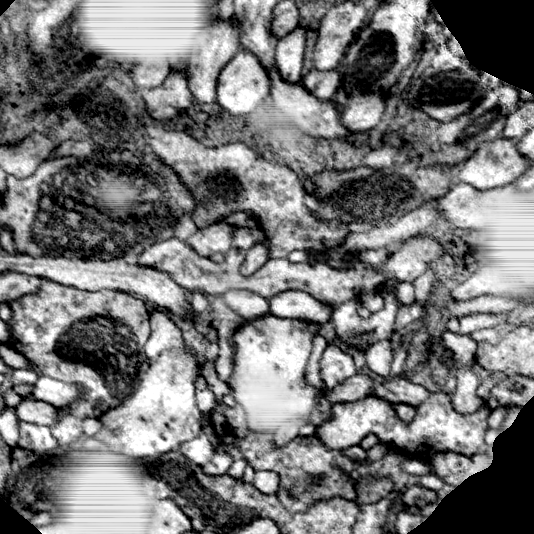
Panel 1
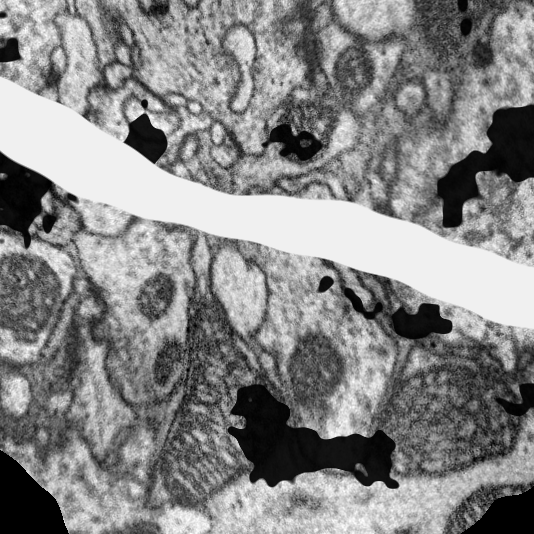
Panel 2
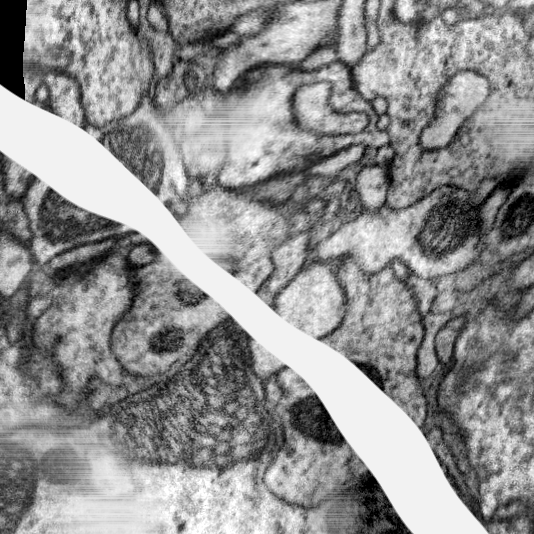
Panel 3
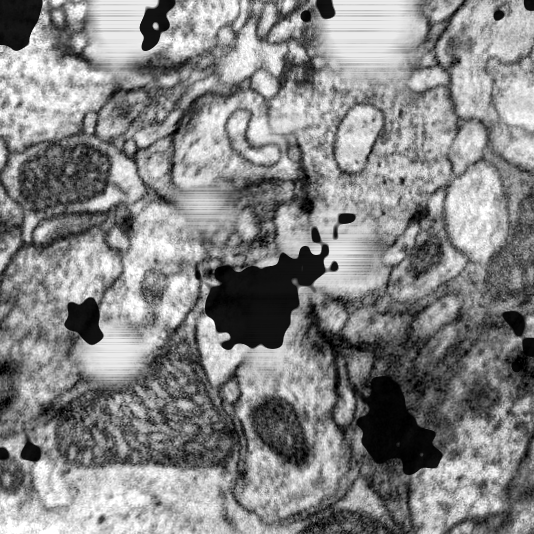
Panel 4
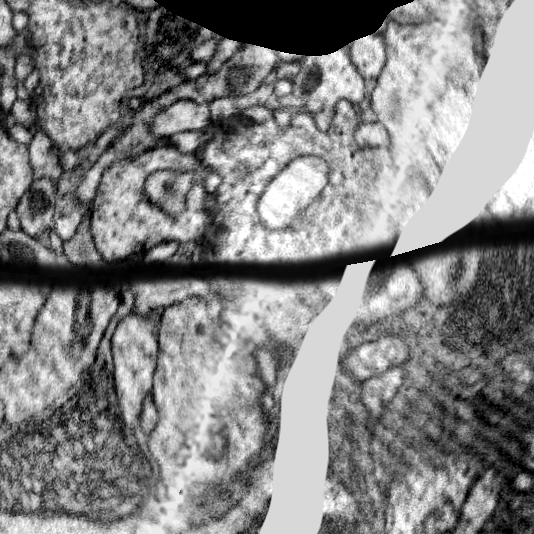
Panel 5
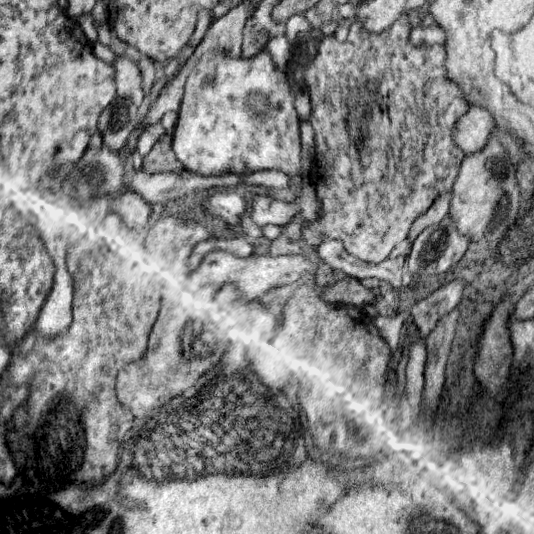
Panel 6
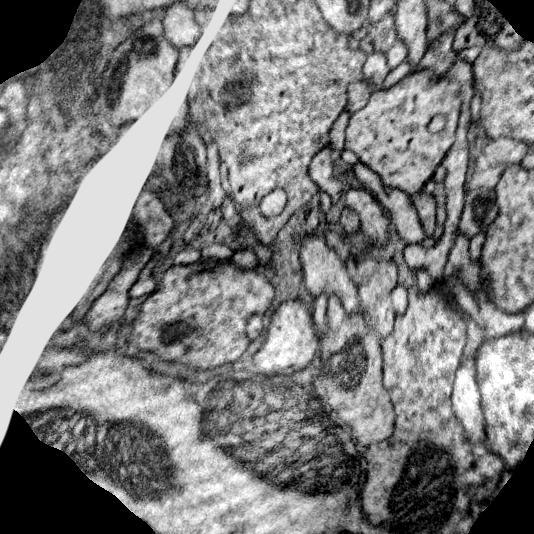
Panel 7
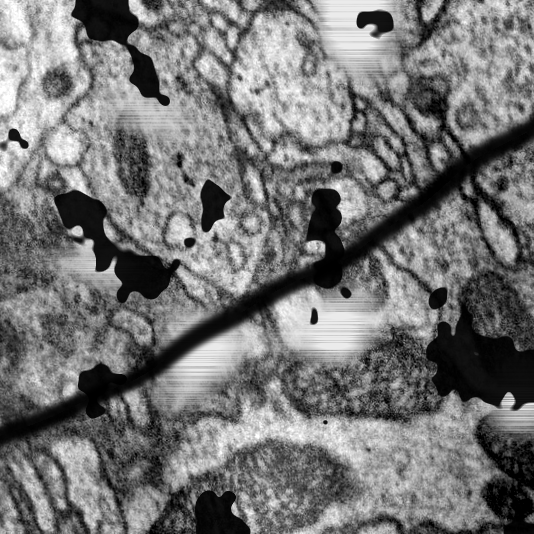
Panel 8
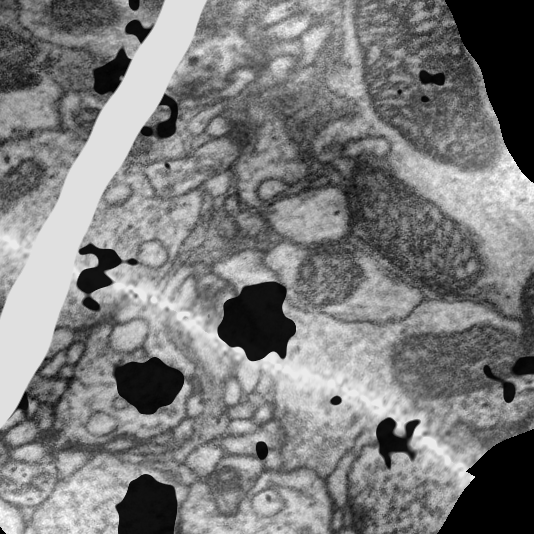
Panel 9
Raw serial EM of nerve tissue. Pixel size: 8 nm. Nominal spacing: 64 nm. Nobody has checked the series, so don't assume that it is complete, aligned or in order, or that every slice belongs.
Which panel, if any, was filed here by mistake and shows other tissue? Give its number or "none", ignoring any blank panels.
1

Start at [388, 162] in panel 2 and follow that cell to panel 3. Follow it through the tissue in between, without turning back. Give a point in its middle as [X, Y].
[445, 340]

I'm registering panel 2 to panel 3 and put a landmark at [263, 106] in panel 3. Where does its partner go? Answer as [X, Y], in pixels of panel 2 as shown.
[112, 118]

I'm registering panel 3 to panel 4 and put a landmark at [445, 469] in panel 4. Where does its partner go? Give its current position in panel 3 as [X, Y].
[508, 437]

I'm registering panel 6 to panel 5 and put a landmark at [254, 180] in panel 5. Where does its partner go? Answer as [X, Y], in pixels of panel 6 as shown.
[330, 108]

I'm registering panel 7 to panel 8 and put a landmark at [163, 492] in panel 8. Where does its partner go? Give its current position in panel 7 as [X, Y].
[54, 391]

